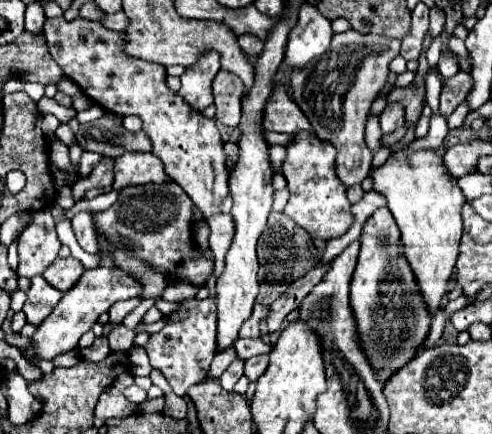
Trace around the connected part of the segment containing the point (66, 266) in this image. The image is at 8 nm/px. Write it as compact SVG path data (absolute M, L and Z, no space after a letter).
M57 257L51 267L47 267L47 271L43 273L43 277L59 291L67 291L69 287L73 287L73 283L81 277L81 271L83 271L83 265L73 259L73 257L67 257L67 259L61 259Z

